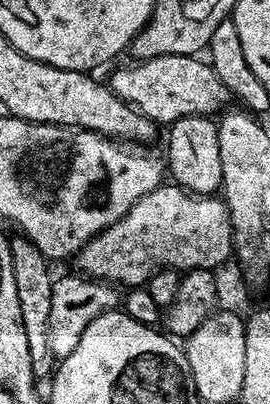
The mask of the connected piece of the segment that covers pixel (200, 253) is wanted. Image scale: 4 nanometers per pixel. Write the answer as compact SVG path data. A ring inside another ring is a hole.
M175 182L161 183L160 187L150 190L138 202L134 202L120 220L116 220L108 228L102 230L89 240L74 257L79 271L93 279L111 282L121 286L144 286L149 276L161 268L187 270L189 268L206 268L216 270L233 255L232 223L228 217L228 208L223 199L216 194L193 194L181 188Z

